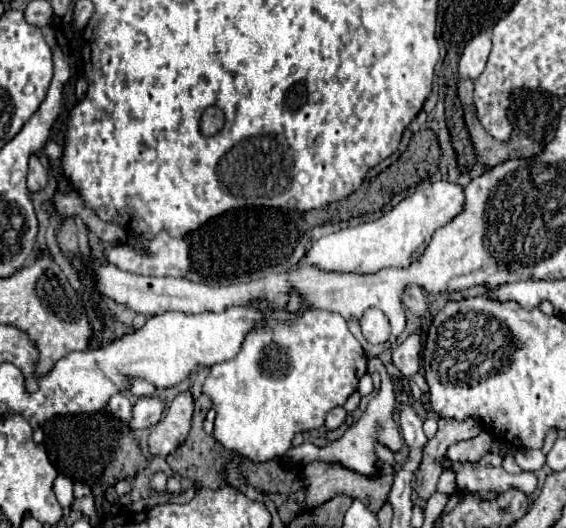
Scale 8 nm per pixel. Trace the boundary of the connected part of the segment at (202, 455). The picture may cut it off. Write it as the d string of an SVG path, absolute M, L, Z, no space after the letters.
M201 394L197 400L195 400L195 414L193 414L193 426L191 426L191 430L189 430L189 436L187 436L187 440L175 450L175 452L171 452L169 456L167 456L167 464L171 466L171 470L173 472L177 472L177 474L181 474L181 476L185 476L185 478L189 478L189 480L193 480L193 482L197 482L199 486L209 486L209 488L219 488L219 486L223 486L225 482L221 480L221 476L219 476L219 472L221 472L221 466L223 466L223 462L225 462L225 458L227 458L227 452L219 452L219 444L217 442L213 442L215 438L213 436L209 436L209 434L205 434L205 430L203 430L203 420L205 420L205 414L207 414L207 410L211 410L211 398L207 396L207 394Z

